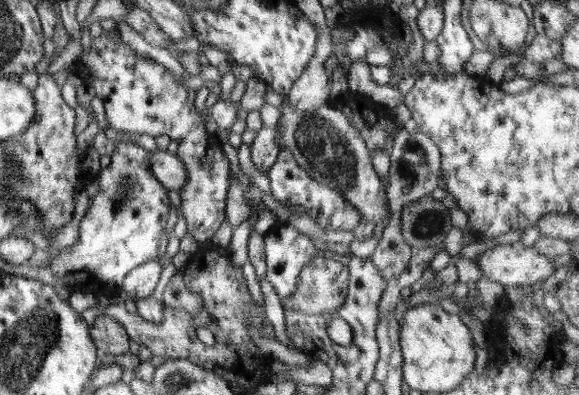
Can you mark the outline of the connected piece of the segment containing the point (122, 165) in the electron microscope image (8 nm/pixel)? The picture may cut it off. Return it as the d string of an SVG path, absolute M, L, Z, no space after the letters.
M104 130L97 133L93 144L100 156L110 156L112 161L108 167L99 169L96 176L92 177L89 185L98 186L98 192L90 197L89 207L78 223L78 242L67 246L61 253L49 259L49 267L58 279L60 285L74 292L90 292L101 294L114 292L120 289L125 275L135 267L150 260L158 259L160 237L162 229L168 221L171 201L168 190L160 183L150 168L150 152L140 145L132 142L113 142L107 139Z

